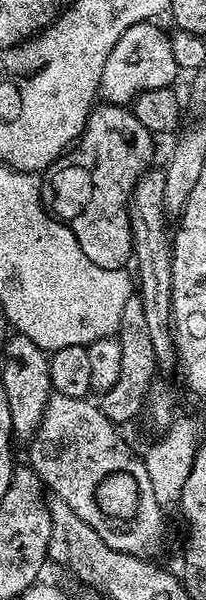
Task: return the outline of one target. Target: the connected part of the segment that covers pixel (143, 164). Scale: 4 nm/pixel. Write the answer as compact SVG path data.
M101 103L94 107L89 113L89 118L85 124L85 130L81 132L81 140L79 142L79 147L77 147L81 149L74 148L72 151L66 153L64 157L59 158L55 164L44 170L41 183L42 201L44 201L46 206L51 210L52 216L66 225L75 235L75 239L79 239L79 247L83 247L83 255L87 255L87 259L91 259L91 263L95 263L95 267L103 267L104 269L124 269L130 264L133 256L133 240L131 239L131 223L129 222L129 200L133 194L135 183L141 177L141 174L154 164L153 141L155 141L154 134L149 133L147 127L143 127L143 123L139 123L139 119L135 119L132 108L124 105Z

